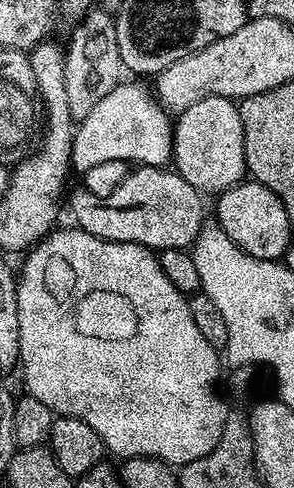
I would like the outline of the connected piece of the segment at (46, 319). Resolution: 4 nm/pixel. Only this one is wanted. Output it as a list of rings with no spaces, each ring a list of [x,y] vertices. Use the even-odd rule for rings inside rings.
[[[77,225],[69,226],[70,227],[64,228],[63,231],[61,231],[61,229],[51,231],[41,243],[37,244],[37,246],[25,256],[27,259],[26,264],[22,267],[22,275],[20,271],[20,274],[16,279],[16,286],[18,289],[18,312],[20,313],[20,372],[22,371],[23,377],[26,378],[25,390],[32,397],[36,397],[36,401],[44,401],[44,405],[48,405],[48,409],[54,412],[55,416],[67,415],[68,417],[76,417],[80,421],[92,425],[92,429],[96,429],[96,437],[100,437],[103,448],[105,448],[109,454],[111,451],[112,454],[118,455],[117,458],[119,460],[147,455],[153,459],[162,459],[165,463],[171,464],[175,468],[180,469],[185,463],[191,463],[197,459],[203,459],[205,455],[212,453],[212,449],[216,449],[216,445],[224,433],[228,408],[226,408],[225,401],[218,399],[217,393],[214,392],[214,382],[218,379],[219,352],[212,345],[208,345],[208,341],[200,334],[200,328],[192,322],[189,298],[182,295],[180,289],[176,289],[176,285],[172,285],[172,281],[168,281],[168,277],[164,277],[164,269],[160,265],[158,255],[155,254],[151,248],[140,245],[139,243],[117,243],[116,241],[108,241],[107,239],[101,239],[92,233],[83,231],[82,228]]]

